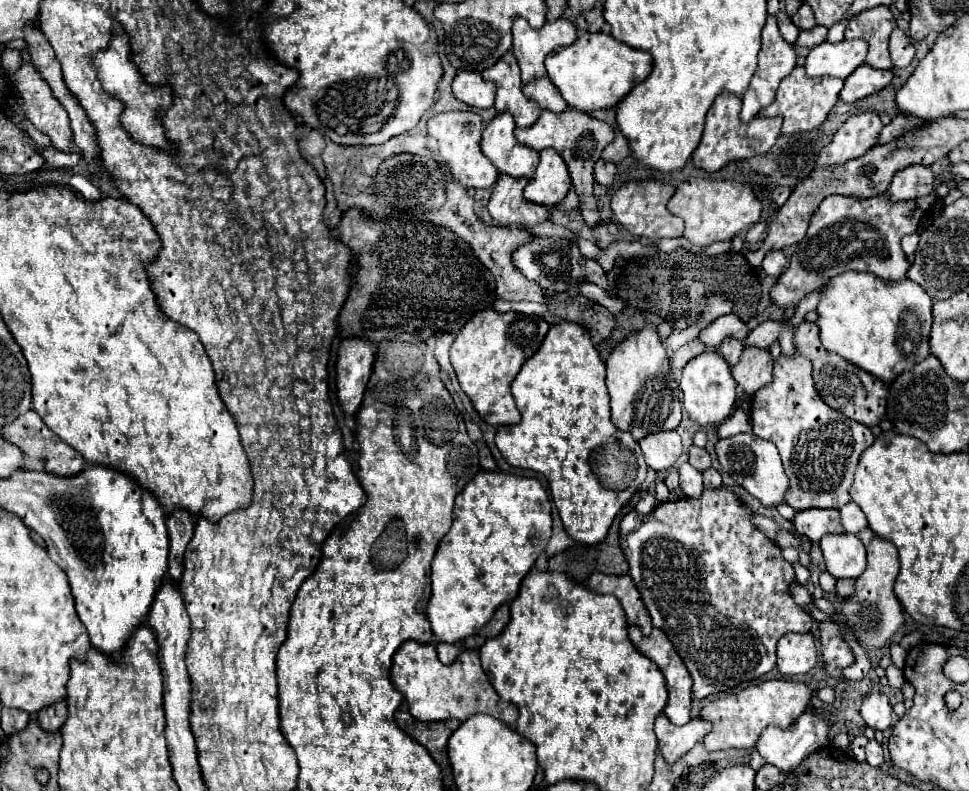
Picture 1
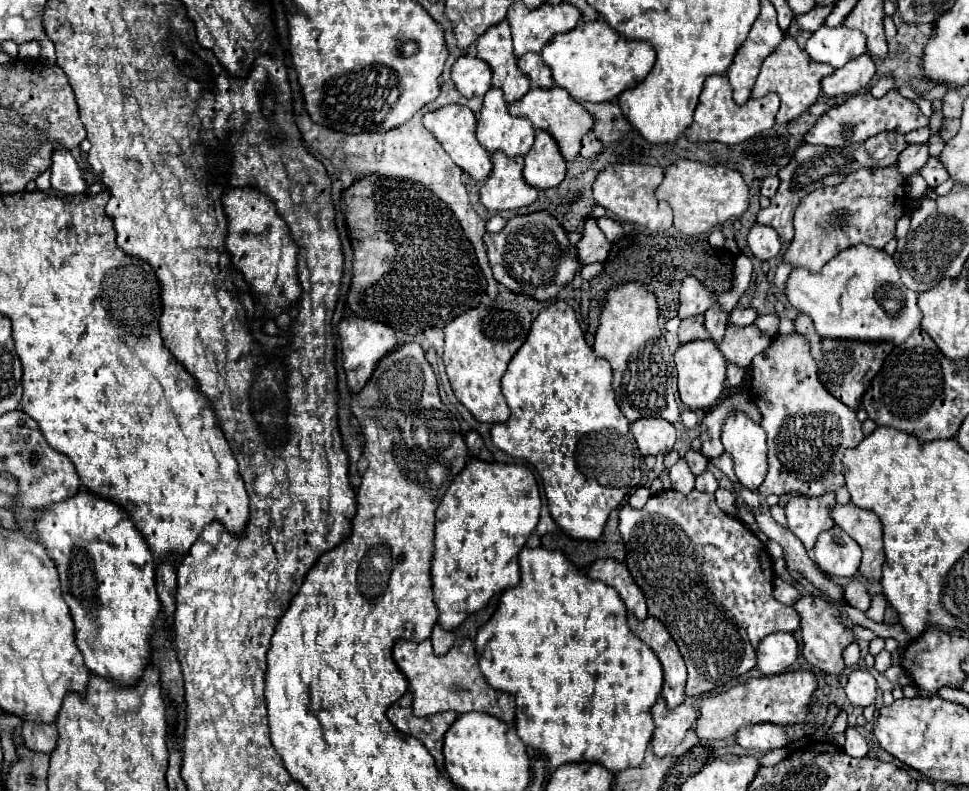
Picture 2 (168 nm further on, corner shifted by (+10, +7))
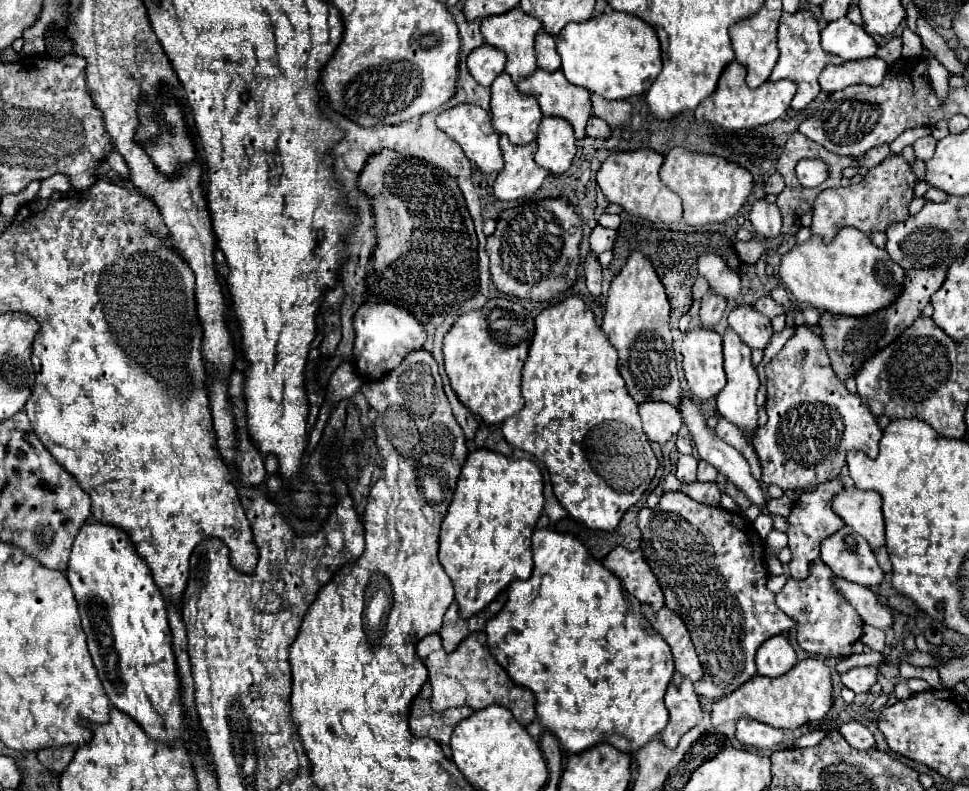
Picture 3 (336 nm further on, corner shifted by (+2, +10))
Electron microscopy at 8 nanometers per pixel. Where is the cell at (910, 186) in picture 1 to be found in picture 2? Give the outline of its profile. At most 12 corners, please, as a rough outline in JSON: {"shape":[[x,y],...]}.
{"shape":[[907,145],[899,155],[903,177],[929,159],[927,145]]}

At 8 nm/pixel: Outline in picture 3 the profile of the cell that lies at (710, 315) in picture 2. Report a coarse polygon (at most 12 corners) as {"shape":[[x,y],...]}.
{"shape":[[701,256],[697,270],[711,292],[733,300],[741,280],[719,256]]}

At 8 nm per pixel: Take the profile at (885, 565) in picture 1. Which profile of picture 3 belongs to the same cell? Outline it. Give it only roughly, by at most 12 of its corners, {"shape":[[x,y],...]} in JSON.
{"shape":[[845,490],[833,512],[873,550],[885,546],[881,496]]}

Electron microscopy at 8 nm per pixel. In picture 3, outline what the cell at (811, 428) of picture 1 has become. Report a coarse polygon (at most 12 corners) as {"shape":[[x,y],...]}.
{"shape":[[797,326],[767,364],[763,482],[837,478],[877,456],[875,416]]}

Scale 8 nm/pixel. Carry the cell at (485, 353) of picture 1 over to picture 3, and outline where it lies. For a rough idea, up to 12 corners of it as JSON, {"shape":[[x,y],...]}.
{"shape":[[493,298],[443,342],[451,388],[485,424],[523,408],[535,324]]}

